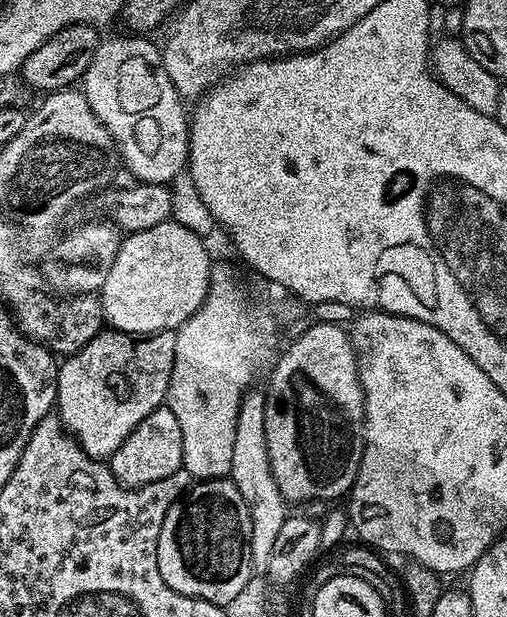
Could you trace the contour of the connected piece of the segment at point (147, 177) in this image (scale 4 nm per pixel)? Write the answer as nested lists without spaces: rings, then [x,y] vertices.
[[[124,35],[128,37],[104,37],[100,42],[100,46],[94,51],[94,59],[90,59],[90,67],[86,67],[82,78],[82,92],[90,103],[90,107],[94,111],[94,115],[98,115],[100,122],[107,127],[110,135],[116,140],[116,144],[120,151],[120,159],[123,168],[128,168],[130,172],[136,176],[135,180],[140,183],[150,185],[162,185],[171,183],[174,175],[185,172],[188,163],[188,127],[190,124],[190,113],[186,108],[185,102],[182,100],[180,92],[174,87],[174,83],[170,79],[170,75],[166,75],[166,67],[164,66],[164,55],[159,44],[148,41],[144,35]]]

